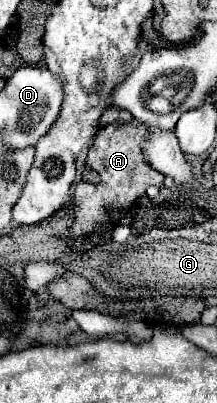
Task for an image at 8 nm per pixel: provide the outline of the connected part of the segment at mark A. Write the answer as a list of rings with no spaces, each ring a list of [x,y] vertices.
[[[131,119],[127,123],[113,123],[107,127],[101,127],[89,147],[87,153],[87,167],[97,171],[101,175],[101,181],[97,184],[79,181],[75,183],[75,193],[71,199],[71,207],[75,213],[73,225],[67,233],[69,241],[75,241],[75,237],[93,235],[99,229],[113,227],[121,218],[121,211],[129,210],[139,197],[145,195],[145,189],[149,185],[163,185],[163,175],[155,171],[153,167],[147,167],[143,159],[141,143],[149,137],[147,127],[139,123],[137,119]]]

